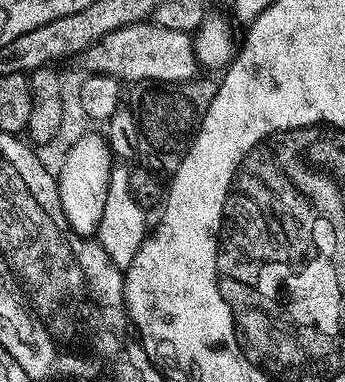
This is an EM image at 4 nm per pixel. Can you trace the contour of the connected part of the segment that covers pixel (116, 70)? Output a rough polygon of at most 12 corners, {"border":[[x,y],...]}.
{"border":[[156,22],[116,28],[80,53],[120,82],[192,80],[194,37]]}

